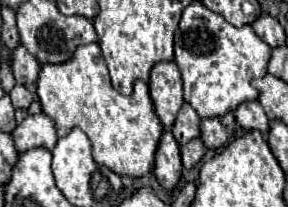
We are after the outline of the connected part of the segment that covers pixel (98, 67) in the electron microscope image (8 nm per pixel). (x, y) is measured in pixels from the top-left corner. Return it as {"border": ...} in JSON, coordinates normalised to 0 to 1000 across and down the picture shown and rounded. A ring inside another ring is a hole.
{"border":[[[340,208],[278,217],[264,237],[257,275],[229,304],[146,314],[146,343],[132,372],[132,478],[146,498],[146,536],[194,585],[201,662],[222,662],[229,643],[243,643],[250,614],[278,614],[306,652],[306,671],[319,691],[319,729],[326,729],[326,778],[340,797],[375,807],[382,826],[396,826],[417,855],[431,855],[431,845],[493,855],[535,816],[535,749],[542,749],[556,662],[569,643],[569,604],[549,585],[549,556],[535,546],[521,430],[500,391],[472,391],[465,449],[451,469],[417,459],[382,401],[368,295],[354,275]]]}

